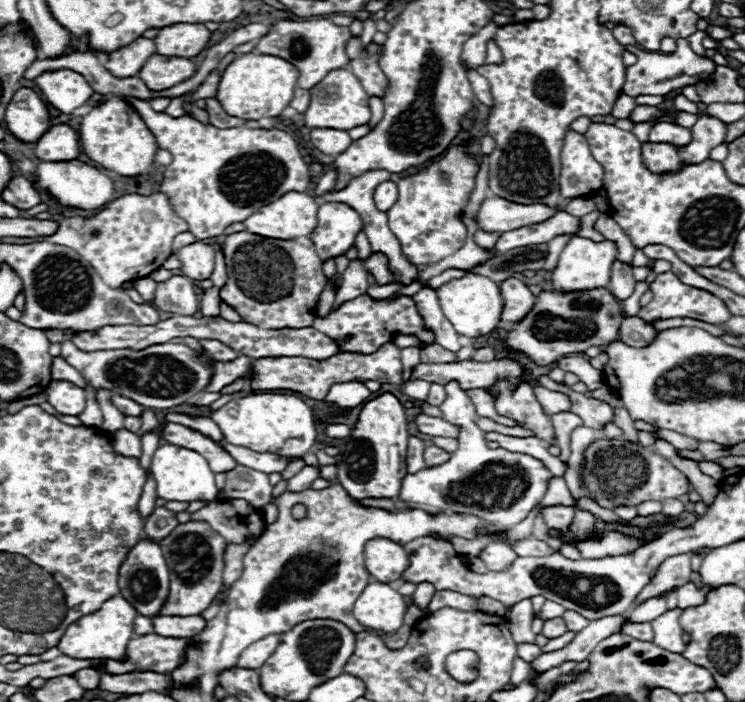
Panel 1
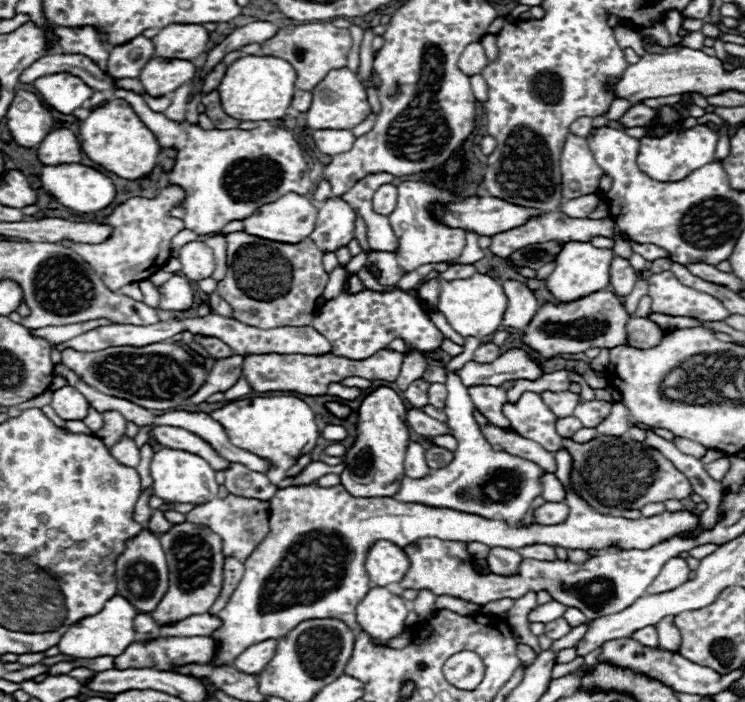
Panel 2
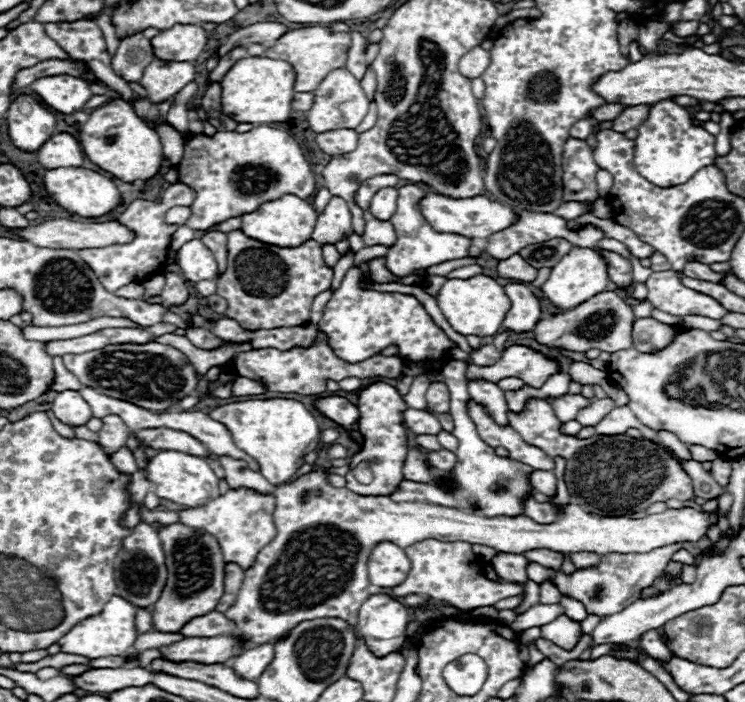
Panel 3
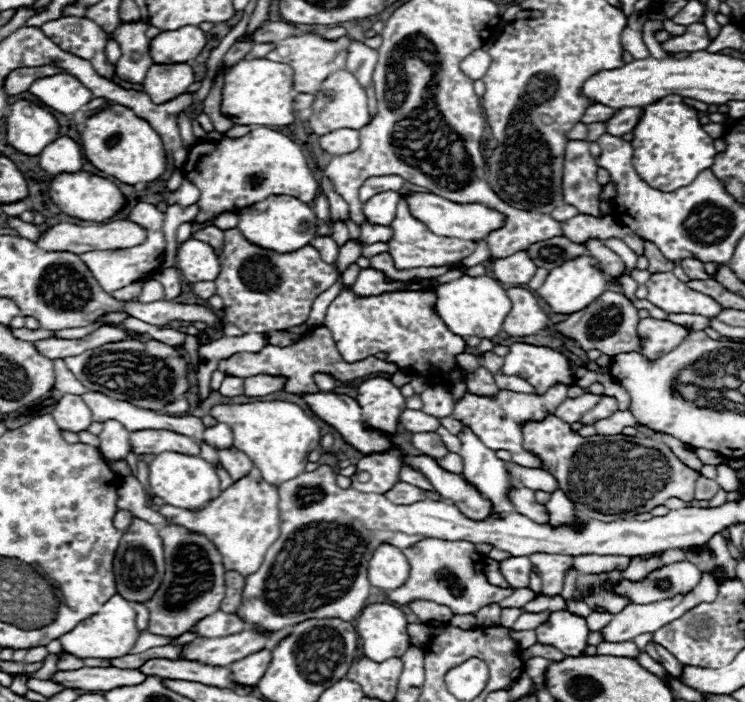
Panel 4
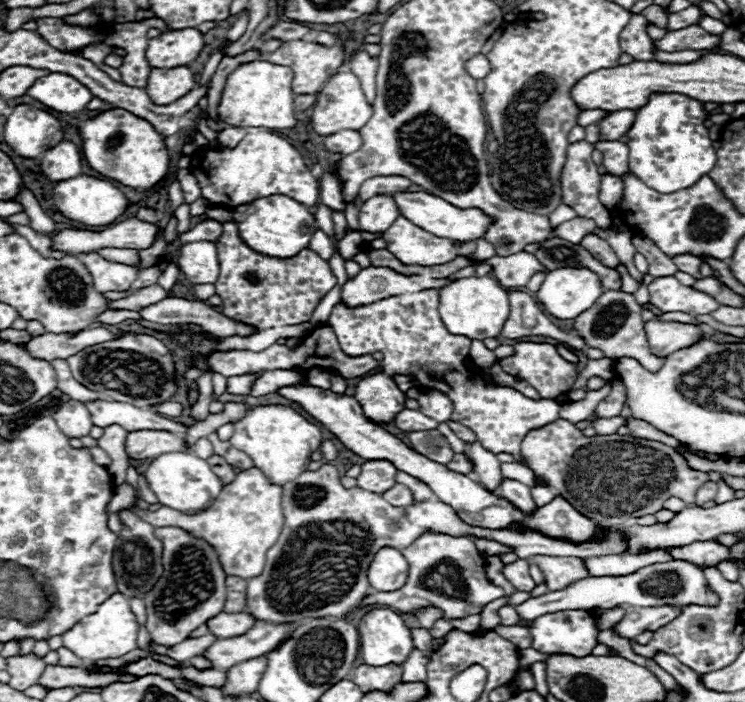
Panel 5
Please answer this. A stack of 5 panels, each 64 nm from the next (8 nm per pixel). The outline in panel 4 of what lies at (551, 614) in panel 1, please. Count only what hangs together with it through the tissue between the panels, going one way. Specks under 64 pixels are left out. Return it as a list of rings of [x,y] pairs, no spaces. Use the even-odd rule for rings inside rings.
[[[544,612],[544,614],[540,614],[540,616],[530,616],[530,614],[522,614],[516,622],[514,622],[514,630],[534,630],[534,628],[538,628],[540,624],[542,624],[542,620],[546,620],[546,616],[550,616],[550,612]]]

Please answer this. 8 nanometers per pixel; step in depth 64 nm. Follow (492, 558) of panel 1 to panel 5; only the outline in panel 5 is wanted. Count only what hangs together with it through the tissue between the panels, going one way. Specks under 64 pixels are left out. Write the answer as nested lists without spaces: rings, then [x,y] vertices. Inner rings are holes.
[[[526,560],[506,564],[504,566],[504,576],[518,592],[532,592],[536,588],[536,582],[528,574],[528,562]]]

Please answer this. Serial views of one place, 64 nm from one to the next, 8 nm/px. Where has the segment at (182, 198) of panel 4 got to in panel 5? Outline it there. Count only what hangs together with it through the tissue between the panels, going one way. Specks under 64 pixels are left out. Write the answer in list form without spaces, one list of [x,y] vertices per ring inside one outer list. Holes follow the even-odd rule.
[[[190,170],[180,172],[180,186],[182,186],[182,192],[184,192],[184,202],[192,204],[196,198],[200,198],[200,184],[190,174]]]

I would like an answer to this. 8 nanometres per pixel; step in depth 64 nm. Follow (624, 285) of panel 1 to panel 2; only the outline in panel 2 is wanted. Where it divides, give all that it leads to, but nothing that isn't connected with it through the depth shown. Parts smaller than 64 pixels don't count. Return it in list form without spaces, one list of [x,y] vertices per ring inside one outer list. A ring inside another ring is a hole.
[[[614,256],[610,264],[610,286],[618,296],[628,296],[636,284],[636,274],[634,268],[626,258]]]

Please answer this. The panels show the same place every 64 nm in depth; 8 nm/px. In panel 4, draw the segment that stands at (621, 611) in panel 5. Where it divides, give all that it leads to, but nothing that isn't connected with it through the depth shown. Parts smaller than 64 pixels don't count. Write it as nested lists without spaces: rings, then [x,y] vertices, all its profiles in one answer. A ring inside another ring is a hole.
[[[592,612],[586,620],[588,620],[592,632],[596,632],[596,630],[602,630],[604,626],[608,626],[612,618],[614,618],[614,614],[610,614],[610,612],[608,614],[606,612]]]

